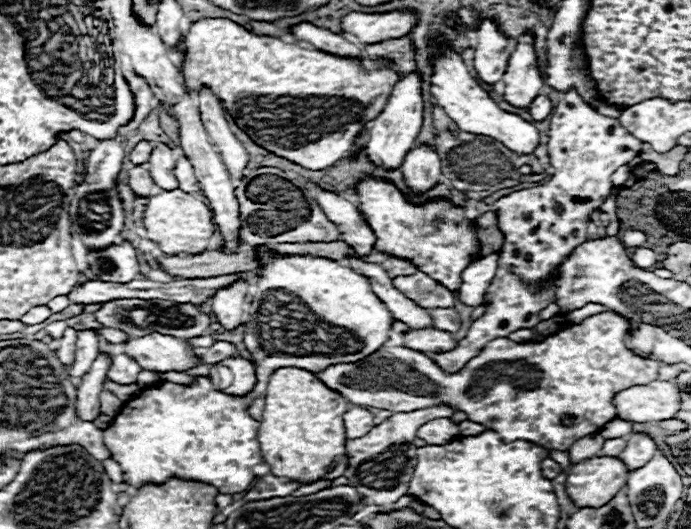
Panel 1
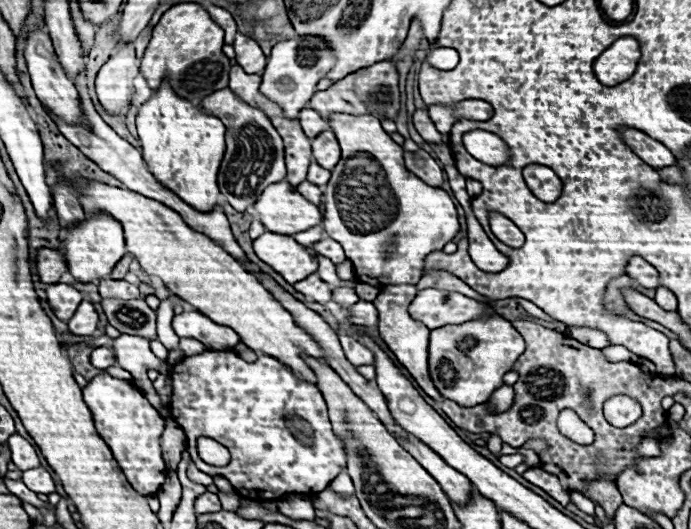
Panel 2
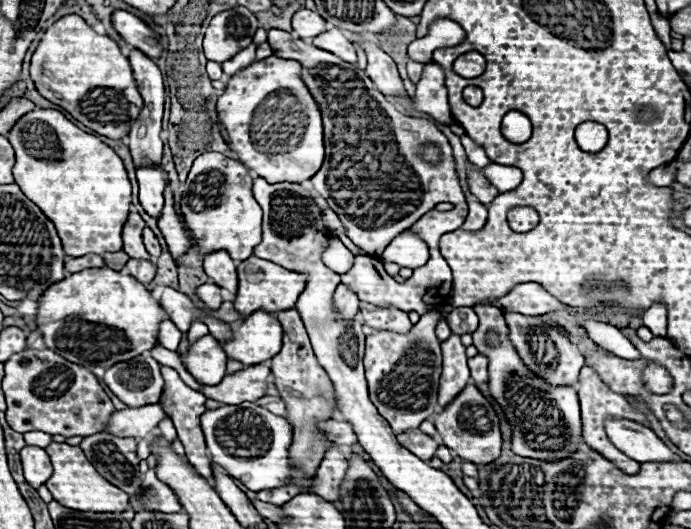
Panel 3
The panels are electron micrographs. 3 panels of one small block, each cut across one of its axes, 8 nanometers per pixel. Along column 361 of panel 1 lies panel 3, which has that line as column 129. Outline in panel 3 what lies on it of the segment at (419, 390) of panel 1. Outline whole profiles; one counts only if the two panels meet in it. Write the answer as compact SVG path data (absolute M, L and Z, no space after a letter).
M148 354L114 364L106 370L104 382L128 406L156 404L164 388L160 364Z

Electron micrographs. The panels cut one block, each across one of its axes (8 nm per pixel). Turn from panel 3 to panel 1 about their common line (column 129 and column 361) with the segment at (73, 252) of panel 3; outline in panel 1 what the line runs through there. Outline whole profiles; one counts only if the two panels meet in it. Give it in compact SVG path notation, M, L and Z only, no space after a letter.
M364 178L356 184L358 208L376 234L374 252L396 256L412 262L418 270L446 284L450 292L460 290L462 272L480 256L480 242L474 220L466 218L466 208L454 206L450 200L438 198L414 204L386 178Z

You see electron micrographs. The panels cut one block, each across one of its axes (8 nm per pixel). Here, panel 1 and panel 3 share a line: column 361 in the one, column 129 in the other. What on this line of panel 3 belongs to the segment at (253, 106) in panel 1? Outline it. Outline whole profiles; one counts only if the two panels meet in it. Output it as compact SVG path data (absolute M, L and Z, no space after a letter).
M68 14L68 16L60 18L58 22L54 22L46 30L46 34L42 36L36 52L32 54L30 76L36 84L36 90L44 98L48 98L52 104L58 104L64 110L68 110L84 126L88 126L94 132L98 132L102 136L108 136L112 140L122 140L130 132L130 128L138 120L142 104L144 104L142 96L138 92L138 86L134 82L130 62L120 52L118 44L110 36L94 32L92 26L88 26L84 22L84 18L80 18L76 14Z

